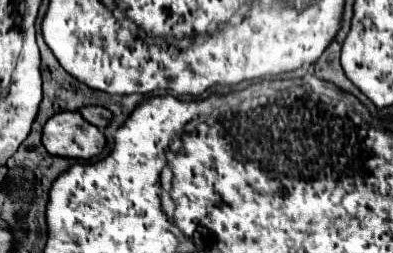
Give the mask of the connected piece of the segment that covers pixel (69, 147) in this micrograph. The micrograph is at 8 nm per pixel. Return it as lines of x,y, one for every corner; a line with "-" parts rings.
60,112
60,114
54,114
44,124
42,144
54,156
68,156
68,158
88,160
88,158
98,156
102,152
102,148
104,148
104,136
102,136
102,132
96,126
92,126
90,122
84,122
78,112

